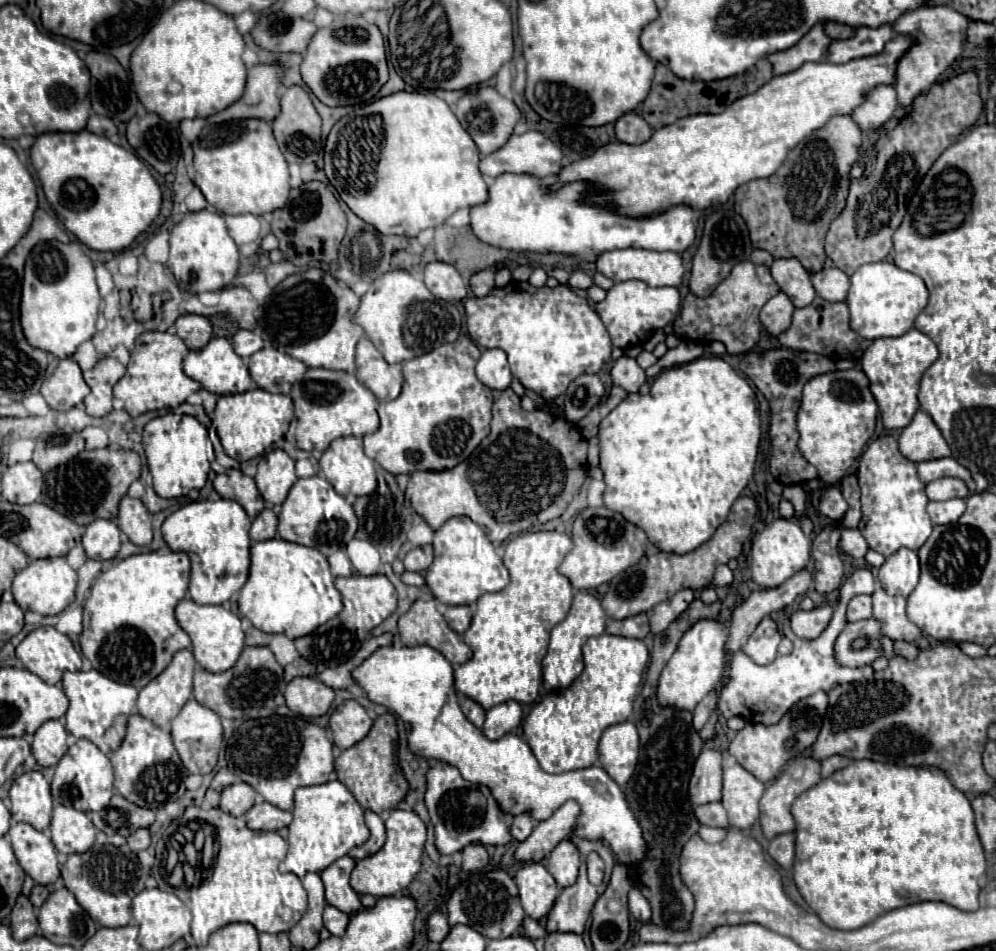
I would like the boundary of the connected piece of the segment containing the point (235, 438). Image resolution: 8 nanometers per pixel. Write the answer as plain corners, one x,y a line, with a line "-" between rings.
253,389
237,395
221,395
213,413
213,425
221,439
225,453
237,461
253,459
275,441
279,441
293,419
293,401
289,395
267,393
263,389

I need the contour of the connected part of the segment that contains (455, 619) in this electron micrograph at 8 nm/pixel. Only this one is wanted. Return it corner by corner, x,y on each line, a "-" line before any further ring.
455,605
455,607
447,607
445,611
445,621
447,625
457,631
457,633
465,633
469,623
471,623
471,617
473,617
473,611
471,607
467,605

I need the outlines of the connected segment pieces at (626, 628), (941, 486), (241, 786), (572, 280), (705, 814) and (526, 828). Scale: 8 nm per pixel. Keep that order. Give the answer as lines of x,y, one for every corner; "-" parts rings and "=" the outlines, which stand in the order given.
641,613
641,615
621,619
621,621
609,621
607,633
633,637
633,639
645,639
649,633
649,619
645,613
=
943,477
943,479
931,481
931,483
927,483
925,491
927,491
929,501
947,501
953,497
965,499
969,495
967,485
957,477
=
239,781
239,783
233,783
233,785
223,789
221,805
219,807
225,813
229,813
229,815
239,817
239,815
247,813
255,805
255,799
257,799
255,789
251,785
247,785
247,783
=
573,271
571,273
571,277
569,277
569,285
573,287
573,289
589,289
591,285
593,285
593,279
587,275
587,273
583,273
583,271
=
719,801
717,803
707,803
707,805
697,805
693,811
695,811
695,817
703,825
709,825
709,827
727,827
729,825
725,807
=
529,813
517,815
515,821
513,821
513,825
511,825
511,835
517,841
525,841
531,831
533,831
533,819
531,819
531,815

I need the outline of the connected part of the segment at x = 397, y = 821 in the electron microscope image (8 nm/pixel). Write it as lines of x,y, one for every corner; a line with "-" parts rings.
393,809
385,819
385,829
387,829
385,845
375,855
357,861
351,873
351,887
357,893
367,893
373,897
395,895
403,891
421,869
421,855
425,845
425,823
419,819
419,815
415,811

